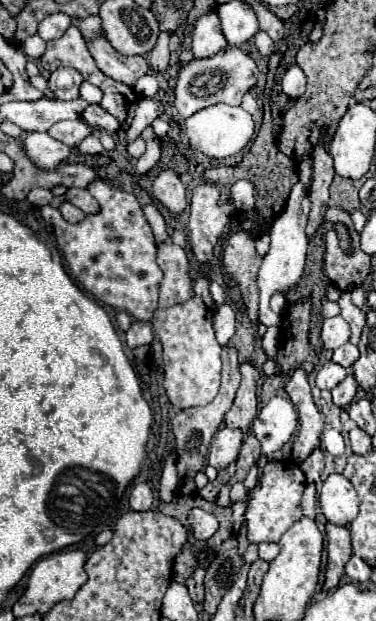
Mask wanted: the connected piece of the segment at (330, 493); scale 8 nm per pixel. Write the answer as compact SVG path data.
M330 474L320 492L322 514L338 526L348 526L358 514L358 494L348 478L342 474Z

